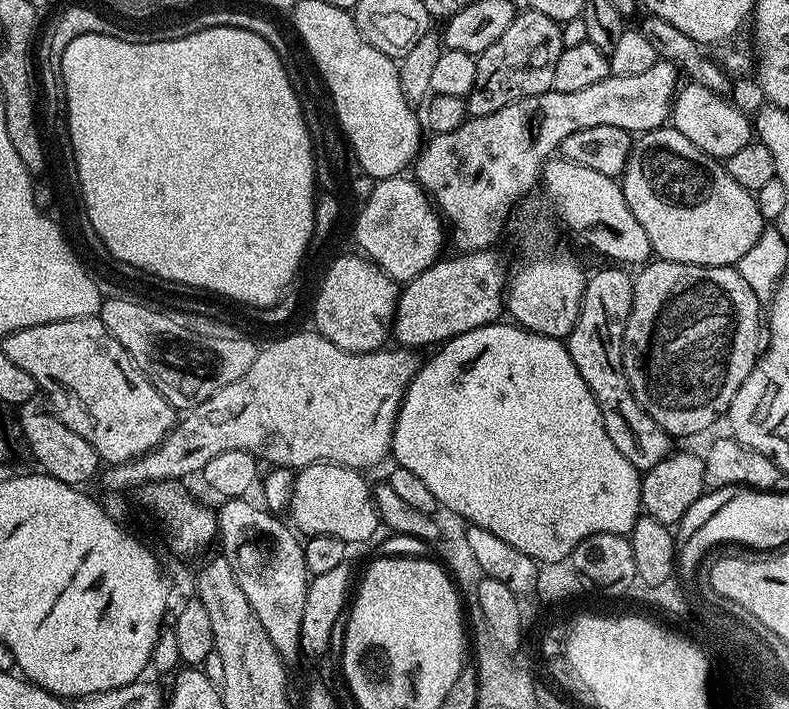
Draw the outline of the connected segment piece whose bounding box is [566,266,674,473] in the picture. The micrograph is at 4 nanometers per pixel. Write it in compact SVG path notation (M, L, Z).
M604 267L608 268L598 269L584 281L584 301L580 303L576 325L566 338L568 353L574 358L574 366L578 366L578 374L582 374L582 382L586 382L590 394L594 394L594 402L598 402L610 442L618 446L618 454L622 454L626 462L646 473L673 451L674 440L634 398L626 378L624 324L632 309L633 277L627 276L623 267Z

